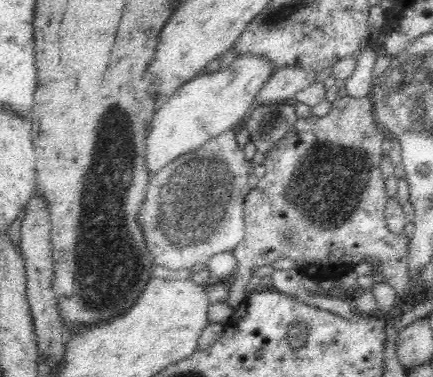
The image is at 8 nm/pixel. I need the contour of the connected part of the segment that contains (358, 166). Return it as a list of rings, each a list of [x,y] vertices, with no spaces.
[[[346,96],[337,98],[329,114],[323,117],[310,115],[299,118],[278,145],[265,153],[262,164],[265,176],[244,199],[245,235],[232,251],[237,263],[235,276],[229,282],[227,304],[236,309],[245,299],[245,287],[253,276],[254,267],[272,264],[280,257],[294,259],[302,273],[317,281],[326,278],[339,280],[358,263],[372,259],[379,264],[378,274],[383,274],[384,281],[395,289],[399,297],[411,289],[407,267],[410,241],[404,232],[396,235],[386,224],[387,190],[380,164],[383,157],[381,147],[387,138],[386,132],[374,122],[370,99],[367,96]]]

